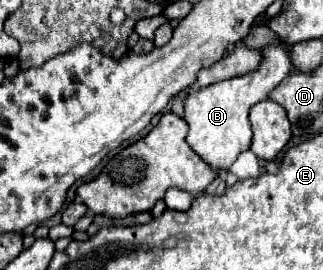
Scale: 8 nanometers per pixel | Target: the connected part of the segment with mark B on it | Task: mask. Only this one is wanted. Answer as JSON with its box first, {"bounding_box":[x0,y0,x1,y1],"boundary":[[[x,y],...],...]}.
{"bounding_box":[183,46,291,174],"boundary":[[[269,46],[269,48],[263,48],[261,52],[263,52],[263,62],[259,70],[193,90],[185,98],[183,120],[189,126],[185,140],[191,146],[191,150],[195,150],[219,174],[227,172],[231,164],[237,160],[237,156],[249,150],[251,146],[251,136],[253,136],[251,124],[249,124],[251,106],[267,100],[269,92],[289,74],[291,60],[285,54],[285,48]]]}

